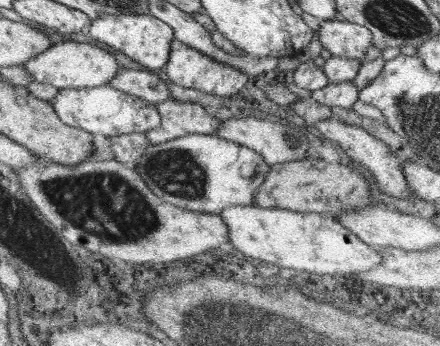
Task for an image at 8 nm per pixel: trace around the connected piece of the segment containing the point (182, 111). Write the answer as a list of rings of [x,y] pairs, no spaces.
[[[166,99],[164,102],[156,104],[158,112],[161,114],[161,125],[145,133],[146,140],[151,145],[160,144],[164,141],[176,140],[191,134],[214,135],[219,128],[221,121],[214,117],[213,112],[206,106],[191,101],[177,101],[176,99]]]

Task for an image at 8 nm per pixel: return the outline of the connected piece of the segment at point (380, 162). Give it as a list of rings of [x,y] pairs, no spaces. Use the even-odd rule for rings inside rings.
[[[340,119],[319,120],[315,122],[313,129],[320,132],[328,142],[339,144],[353,161],[364,164],[374,174],[374,180],[378,182],[378,186],[380,186],[380,190],[384,194],[386,192],[398,198],[406,198],[415,194],[415,191],[411,190],[411,187],[407,184],[401,160],[398,160],[395,153],[390,150],[390,147],[382,140],[379,140],[377,136],[374,136],[372,132],[369,132],[362,126],[346,124]]]

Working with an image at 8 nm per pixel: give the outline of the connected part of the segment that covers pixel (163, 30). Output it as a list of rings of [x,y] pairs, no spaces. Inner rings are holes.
[[[100,13],[100,16],[91,22],[91,25],[89,35],[92,38],[120,50],[122,54],[126,54],[127,57],[148,70],[161,69],[168,63],[171,44],[175,38],[173,29],[162,20],[151,16],[150,13],[118,16]]]

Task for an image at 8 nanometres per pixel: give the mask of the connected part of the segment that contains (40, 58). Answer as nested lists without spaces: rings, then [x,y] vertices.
[[[72,40],[53,44],[48,50],[24,62],[24,68],[32,74],[36,82],[52,84],[58,89],[80,89],[108,85],[119,72],[114,54],[91,43]]]

